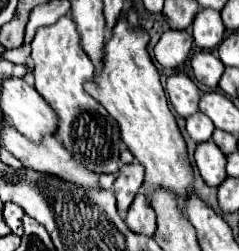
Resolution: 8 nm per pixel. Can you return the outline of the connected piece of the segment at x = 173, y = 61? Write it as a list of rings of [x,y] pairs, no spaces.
[[[166,30],[158,40],[154,54],[164,68],[178,68],[190,54],[192,34],[186,30]]]

